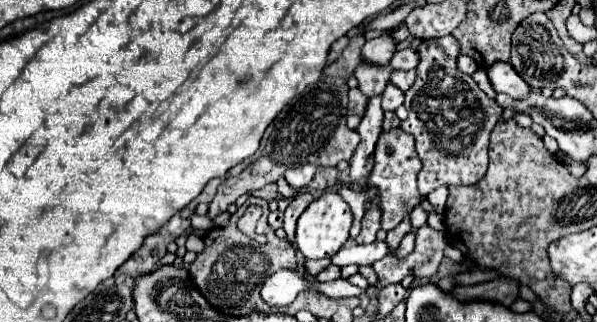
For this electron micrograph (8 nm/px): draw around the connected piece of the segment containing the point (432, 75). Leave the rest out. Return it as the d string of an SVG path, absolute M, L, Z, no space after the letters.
M449 37L447 39L433 39L425 41L419 45L419 65L417 65L417 79L411 85L409 91L405 91L405 109L409 111L407 121L401 123L403 131L411 133L417 143L417 155L423 161L423 169L419 173L419 191L423 195L431 193L433 189L441 185L473 185L477 183L485 171L487 171L487 145L489 145L489 135L499 121L503 109L495 103L495 99L487 97L477 83L459 71L457 67L457 55L459 55L459 45L457 41Z

